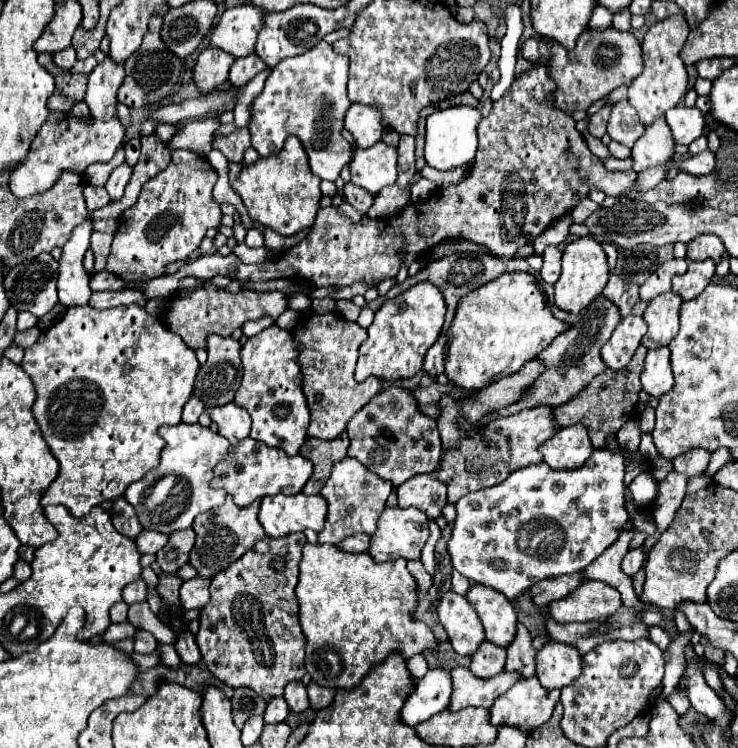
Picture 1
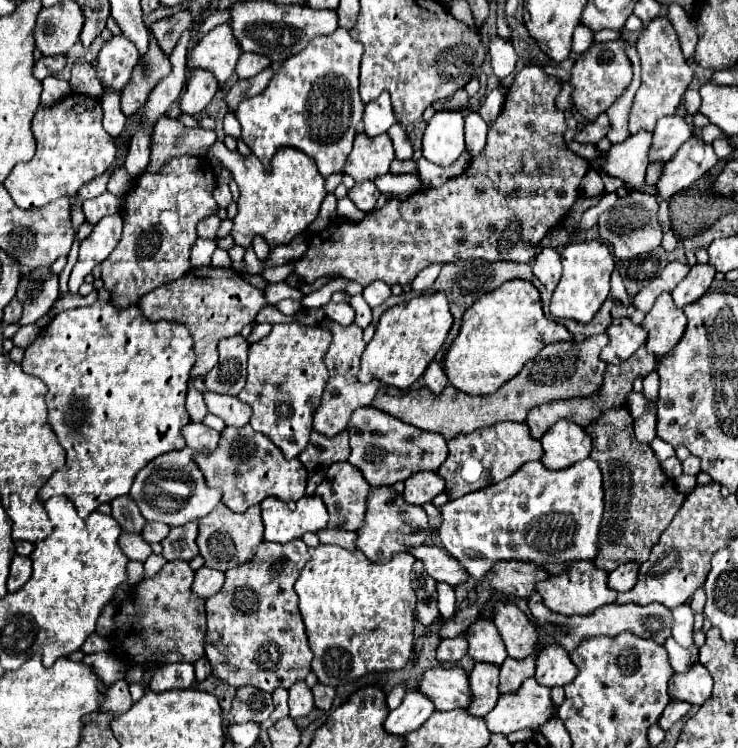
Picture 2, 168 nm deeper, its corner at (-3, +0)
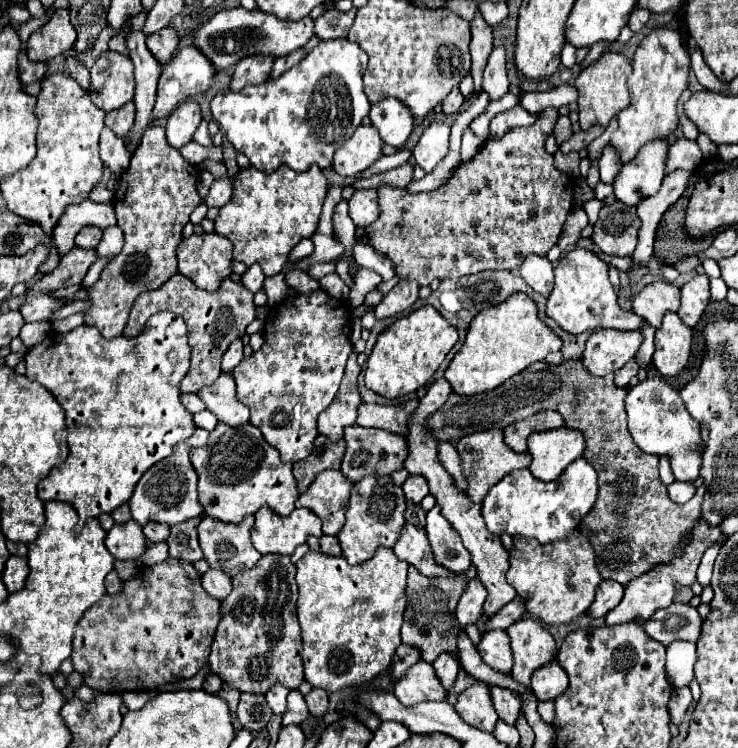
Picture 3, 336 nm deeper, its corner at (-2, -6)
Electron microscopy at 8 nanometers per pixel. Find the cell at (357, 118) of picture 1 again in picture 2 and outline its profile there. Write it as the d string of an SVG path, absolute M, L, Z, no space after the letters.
M382 92L378 96L378 100L368 102L364 106L362 122L364 122L364 134L366 136L378 136L378 134L386 132L392 124L396 124L388 92Z

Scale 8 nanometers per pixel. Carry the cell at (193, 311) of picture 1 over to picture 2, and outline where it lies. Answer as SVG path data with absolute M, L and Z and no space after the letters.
M204 266L204 268L192 268L190 274L174 282L162 284L158 290L152 290L144 298L140 298L138 306L142 314L152 322L176 320L178 324L188 328L188 332L194 338L194 354L196 354L196 364L190 372L194 378L194 376L204 376L218 362L218 350L216 350L218 340L240 334L240 330L252 324L256 314L262 308L266 308L268 302L262 290L244 282L242 276L232 268Z

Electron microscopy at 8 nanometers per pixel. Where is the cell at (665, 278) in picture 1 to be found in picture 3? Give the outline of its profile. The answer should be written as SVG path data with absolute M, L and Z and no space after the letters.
M655 280L647 284L633 300L633 312L645 318L653 328L661 326L665 312L679 310L679 288L665 280Z

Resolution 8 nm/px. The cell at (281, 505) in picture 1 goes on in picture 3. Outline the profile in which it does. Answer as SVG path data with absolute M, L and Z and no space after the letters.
M271 508L255 512L251 542L259 554L293 554L309 536L323 536L321 520L305 508L295 508L289 516L277 516Z

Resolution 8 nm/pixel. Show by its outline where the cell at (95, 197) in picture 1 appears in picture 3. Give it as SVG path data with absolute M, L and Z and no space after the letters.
M85 226L81 232L75 236L75 246L77 248L95 248L101 240L101 228L95 226Z

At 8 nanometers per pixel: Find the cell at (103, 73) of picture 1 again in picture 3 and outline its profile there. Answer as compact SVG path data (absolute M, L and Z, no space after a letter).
M103 128L99 146L101 146L101 160L103 160L105 168L109 168L115 176L121 176L131 160L131 156L125 152L123 138L109 132L109 128Z

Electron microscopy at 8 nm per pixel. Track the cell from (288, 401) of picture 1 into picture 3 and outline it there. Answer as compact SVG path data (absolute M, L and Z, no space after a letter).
M325 290L311 294L295 294L285 298L265 320L265 344L259 352L245 358L233 370L237 382L237 400L249 406L249 422L261 430L265 440L279 450L281 460L299 462L305 460L317 438L317 416L331 404L343 378L345 362L351 354L349 330L351 330L351 306L339 298L329 296Z

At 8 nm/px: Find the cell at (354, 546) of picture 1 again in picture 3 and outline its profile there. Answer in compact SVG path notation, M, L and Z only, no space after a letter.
M311 536L307 540L307 546L315 552L321 552L321 554L329 554L329 556L341 556L341 546L339 546L339 540L333 538L333 536L321 536L321 538L315 538Z

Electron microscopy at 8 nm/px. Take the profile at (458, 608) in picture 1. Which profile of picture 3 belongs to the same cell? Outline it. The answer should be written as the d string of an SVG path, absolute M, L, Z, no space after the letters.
M489 630L483 634L477 652L481 658L499 672L509 672L513 666L513 652L509 646L509 636L505 630Z

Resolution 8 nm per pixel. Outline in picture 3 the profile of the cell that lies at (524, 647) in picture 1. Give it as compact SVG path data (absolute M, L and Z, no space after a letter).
M493 686L491 688L491 702L495 706L495 712L499 714L499 720L503 720L505 724L513 726L517 716L519 716L521 700L517 700L517 696L513 692L509 692L507 688Z

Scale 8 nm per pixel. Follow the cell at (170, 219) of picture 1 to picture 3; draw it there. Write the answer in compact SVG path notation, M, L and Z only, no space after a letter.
M151 126L145 130L137 150L131 156L129 170L121 176L121 186L113 196L113 206L117 212L117 226L125 234L125 246L119 252L119 256L115 256L103 268L101 278L91 288L87 288L89 290L87 300L91 300L91 308L83 312L85 314L85 322L83 322L85 326L97 326L105 338L121 336L135 298L141 292L159 288L177 272L175 250L177 250L177 244L183 240L181 230L189 222L191 212L201 204L201 198L199 198L197 188L195 188L197 178L199 178L199 168L185 162L183 156L179 154L179 150L169 148L169 144L165 144L165 130L161 126Z

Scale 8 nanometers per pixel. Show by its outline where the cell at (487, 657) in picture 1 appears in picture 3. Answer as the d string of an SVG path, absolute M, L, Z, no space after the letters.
M477 682L475 686L467 688L461 696L459 702L455 704L457 714L471 726L493 732L497 724L497 712L493 712L493 702L489 696L489 684Z

